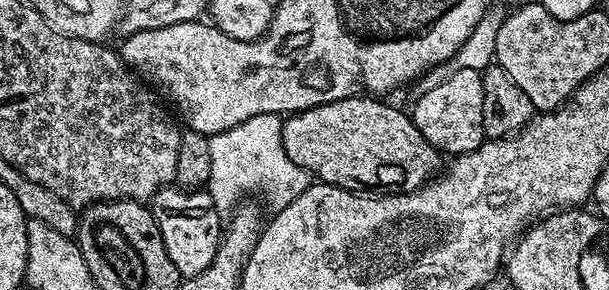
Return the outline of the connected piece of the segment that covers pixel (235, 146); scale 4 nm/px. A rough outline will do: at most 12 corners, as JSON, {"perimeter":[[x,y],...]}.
{"perimeter":[[278,113],[208,138],[221,214],[251,193],[294,203],[310,175],[286,155]]}

